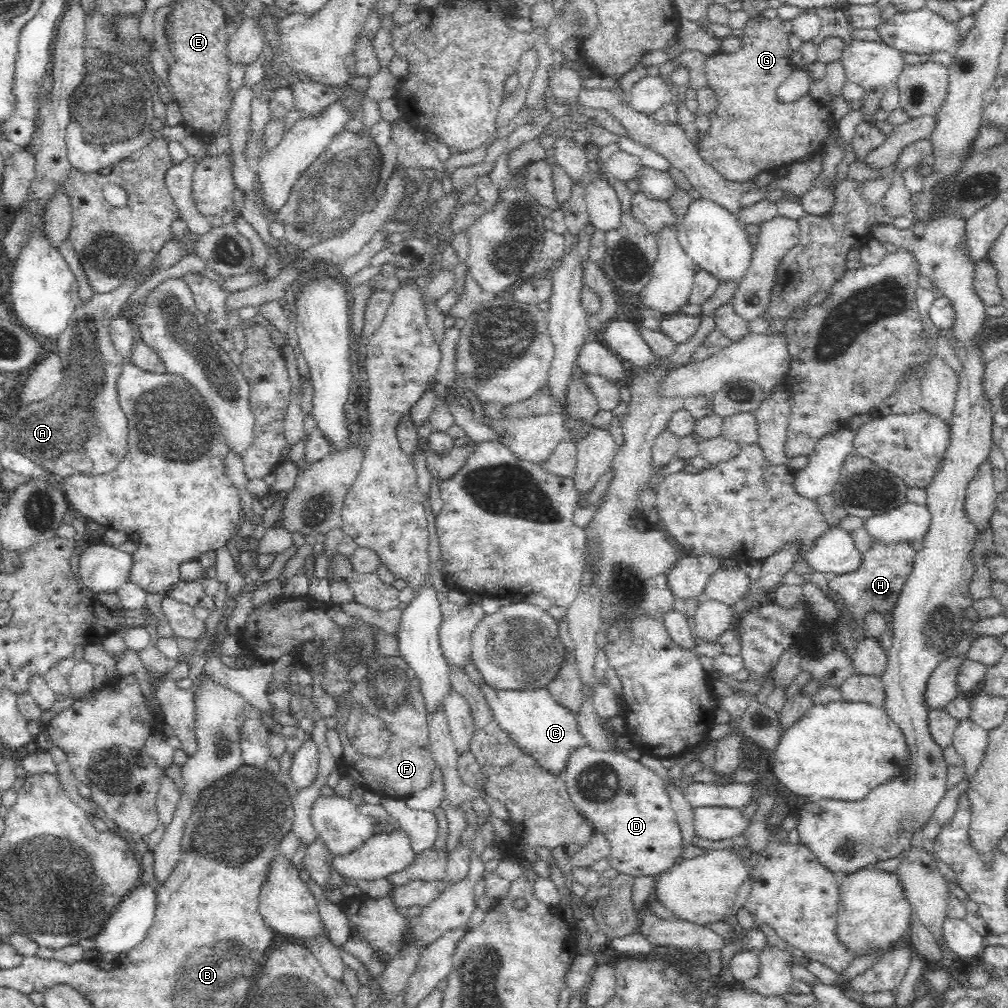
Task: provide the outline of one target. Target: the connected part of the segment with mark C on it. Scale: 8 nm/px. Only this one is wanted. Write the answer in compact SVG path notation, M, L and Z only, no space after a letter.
M485 681L479 687L499 727L510 737L516 748L529 756L547 774L555 778L563 777L572 752L582 746L589 746L586 736L580 732L576 715L560 706L548 693L548 688L518 693L494 691Z

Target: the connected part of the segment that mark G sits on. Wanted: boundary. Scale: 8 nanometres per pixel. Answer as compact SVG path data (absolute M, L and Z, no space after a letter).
M779 16L771 19L749 19L743 28L741 37L744 48L740 52L707 55L703 62L707 86L718 94L720 105L709 116L710 130L700 132L702 140L694 140L694 147L696 146L695 150L702 160L723 176L724 180L744 182L760 174L773 174L781 167L790 167L806 154L822 151L825 138L834 124L828 106L812 99L810 94L797 102L781 102L778 98L778 86L796 68L790 61L792 50L782 22Z

